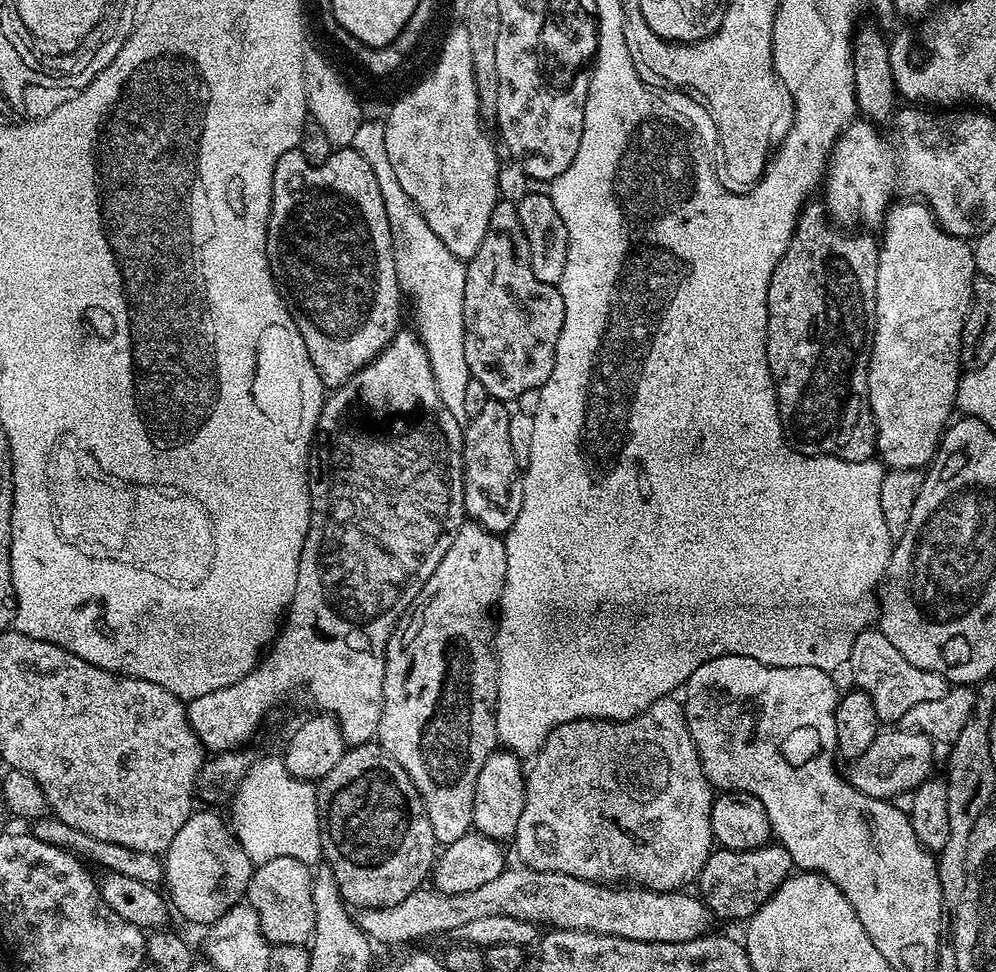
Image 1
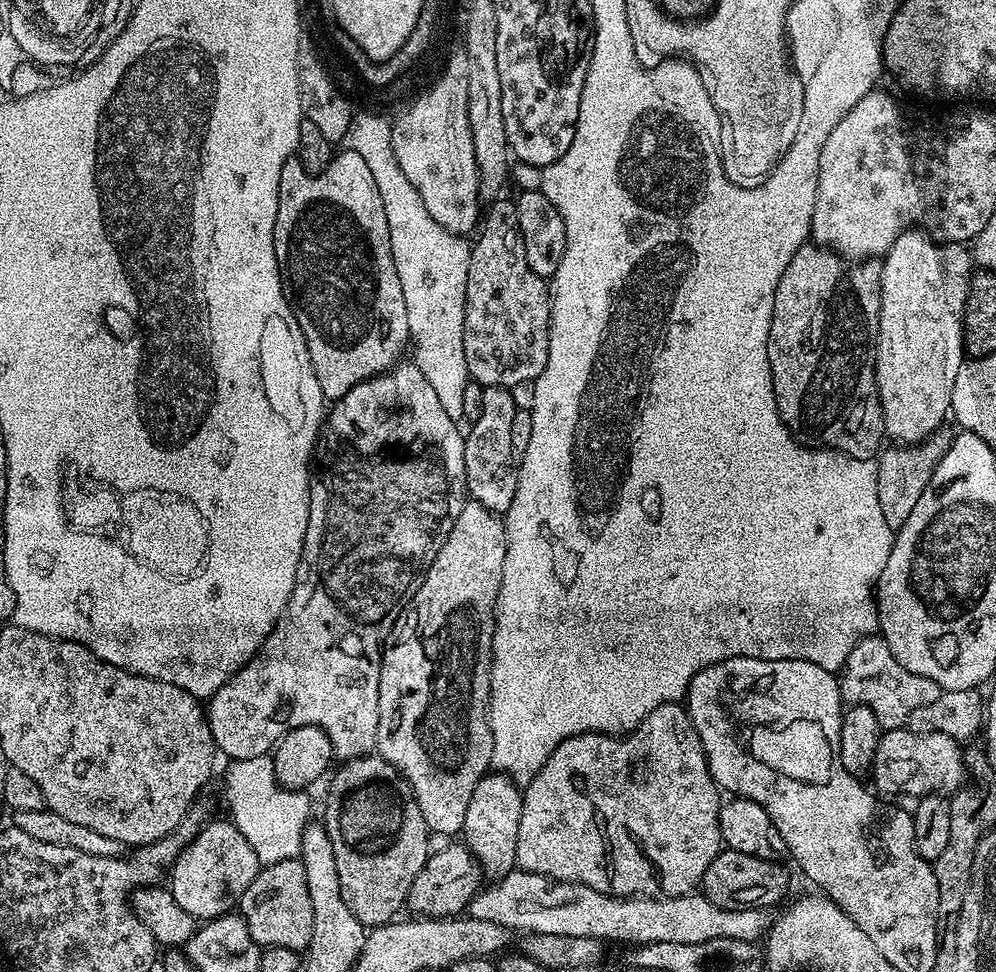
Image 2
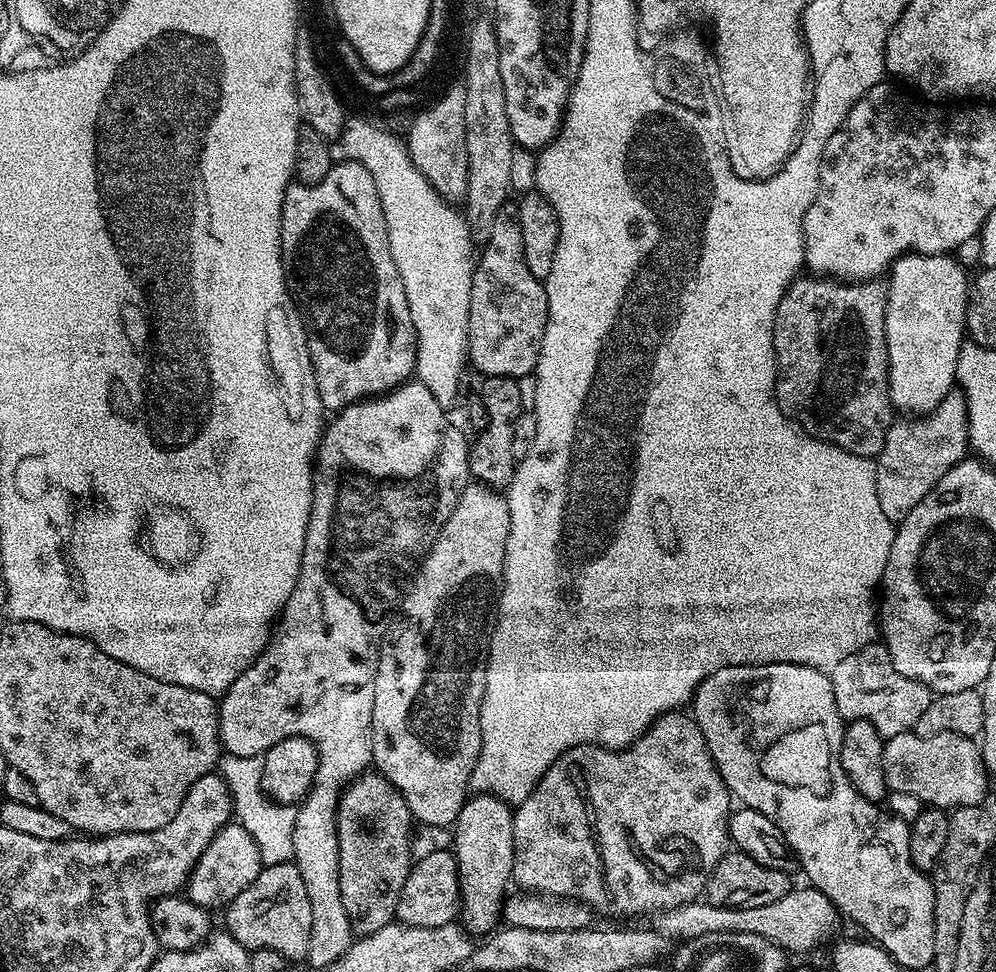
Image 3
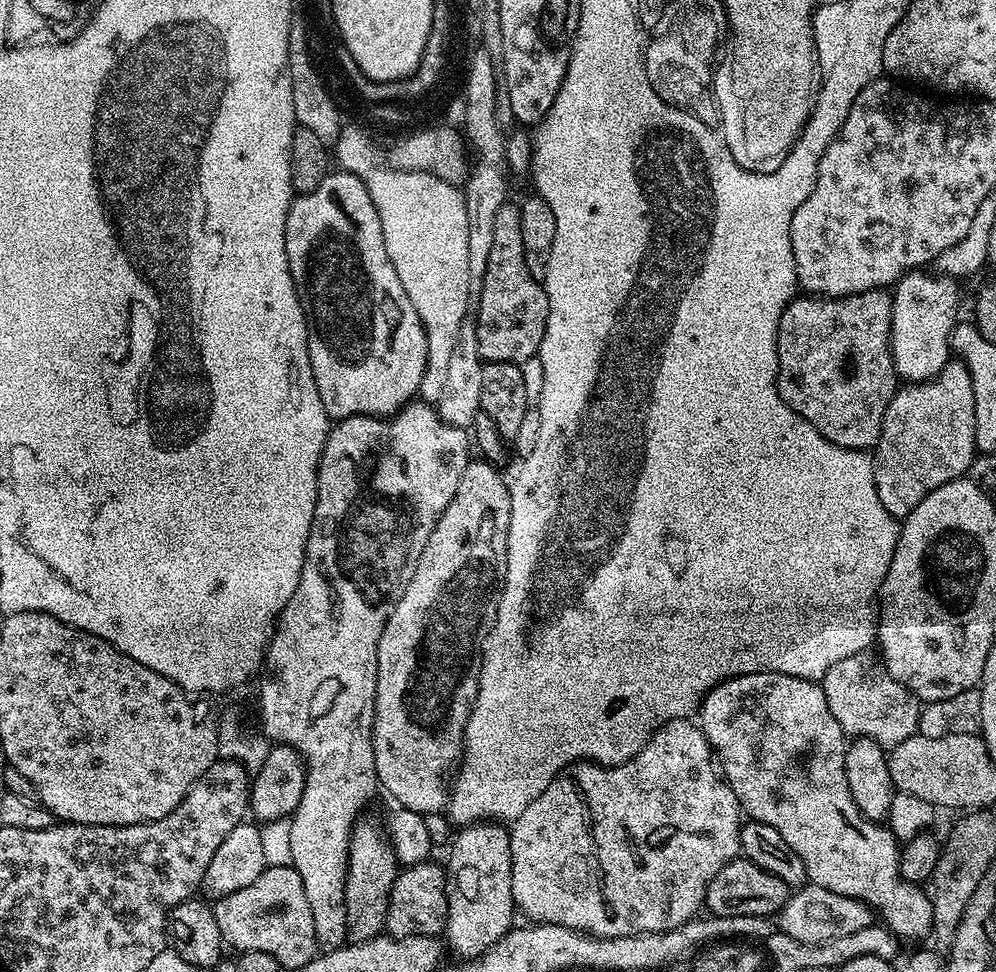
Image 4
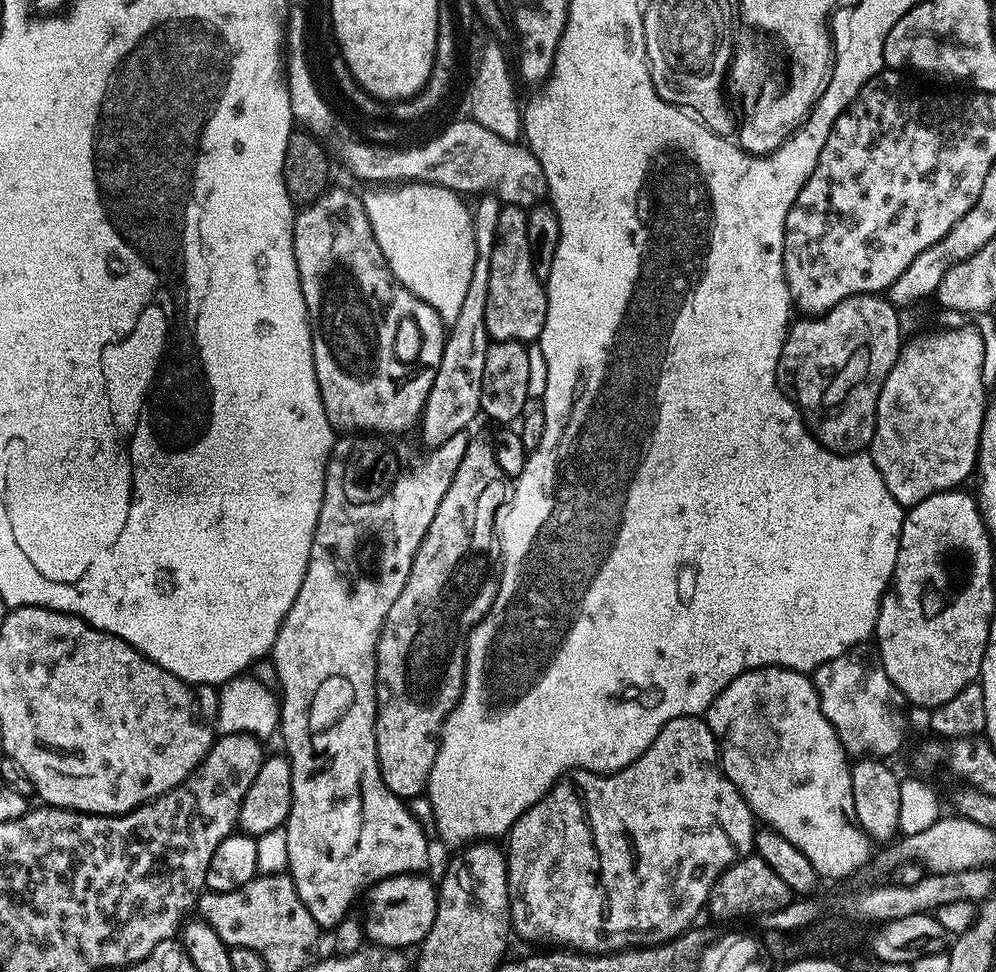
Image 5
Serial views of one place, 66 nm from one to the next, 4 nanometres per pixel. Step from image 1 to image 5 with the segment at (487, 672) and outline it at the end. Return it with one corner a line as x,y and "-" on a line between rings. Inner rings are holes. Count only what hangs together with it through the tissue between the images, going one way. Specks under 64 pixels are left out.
469,439
466,454
454,473
454,482
446,498
438,505
438,514
414,554
410,578
402,594
390,606
376,647
376,753
380,777
395,796
409,798
425,791
428,775
440,753
444,724
456,709
464,693
464,669
468,667
466,637
478,617
488,613
487,599
475,604
468,600
484,584
488,571
500,558
498,517
510,496
510,484
504,481
504,468
496,461
492,448
484,440

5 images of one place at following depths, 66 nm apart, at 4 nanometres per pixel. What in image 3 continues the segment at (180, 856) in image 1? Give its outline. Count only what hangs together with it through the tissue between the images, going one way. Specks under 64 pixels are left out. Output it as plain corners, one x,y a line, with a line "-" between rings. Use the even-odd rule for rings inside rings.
230,822
225,828
218,830
210,846
202,850
202,856
198,858
194,870
188,875
186,895
203,908
227,909
232,900
238,898
238,894
242,894
242,890
246,890
250,882
254,882
254,878
258,878
261,867
258,846
254,846
254,838
250,838
250,834
240,823

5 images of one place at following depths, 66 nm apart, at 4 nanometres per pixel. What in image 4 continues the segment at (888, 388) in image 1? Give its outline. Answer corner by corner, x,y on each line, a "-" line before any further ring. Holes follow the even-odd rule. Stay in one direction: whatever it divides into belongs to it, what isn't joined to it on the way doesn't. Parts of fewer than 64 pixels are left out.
909,270
896,281
892,292
892,361
901,381
930,380
939,376
948,363
950,345
957,331
956,311
960,308
960,292
956,284
953,277
942,276
932,270

